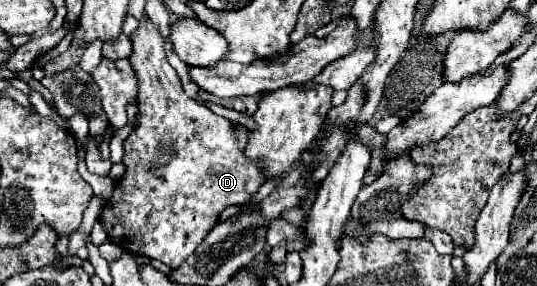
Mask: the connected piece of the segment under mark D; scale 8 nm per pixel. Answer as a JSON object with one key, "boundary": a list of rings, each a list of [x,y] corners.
{"boundary":[[[149,18],[139,22],[131,42],[133,54],[129,60],[135,64],[135,72],[139,72],[139,126],[123,142],[123,164],[127,166],[127,172],[115,184],[113,196],[101,210],[101,220],[111,242],[127,252],[131,250],[133,254],[157,258],[175,270],[213,230],[215,220],[225,206],[249,202],[267,178],[259,162],[251,160],[243,150],[239,150],[235,124],[213,114],[209,108],[197,104],[183,92],[177,72],[165,60],[163,38]]]}

